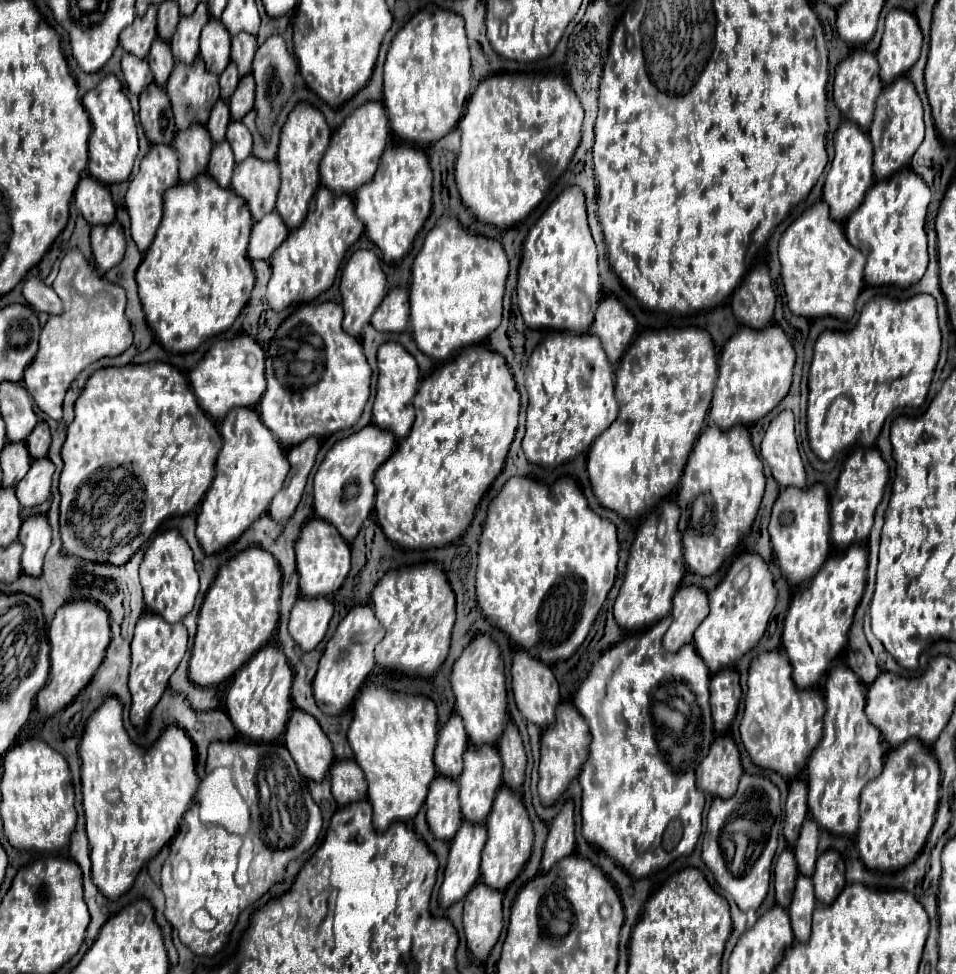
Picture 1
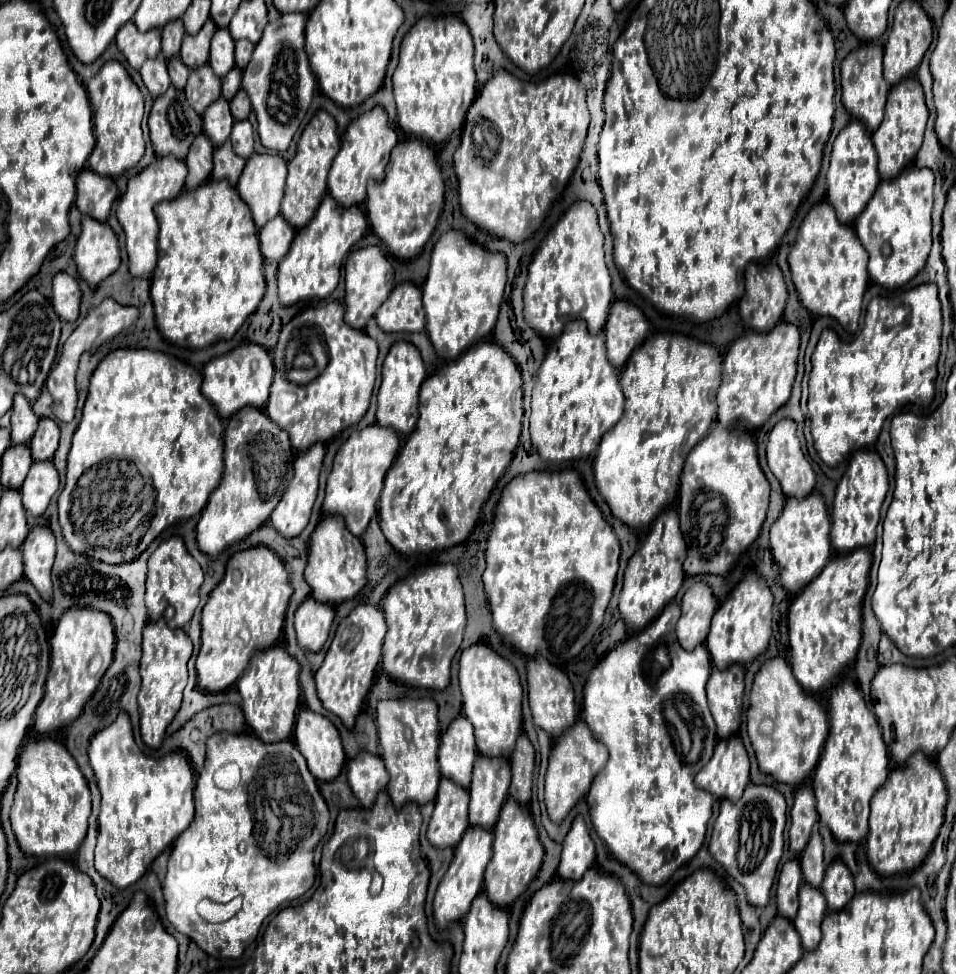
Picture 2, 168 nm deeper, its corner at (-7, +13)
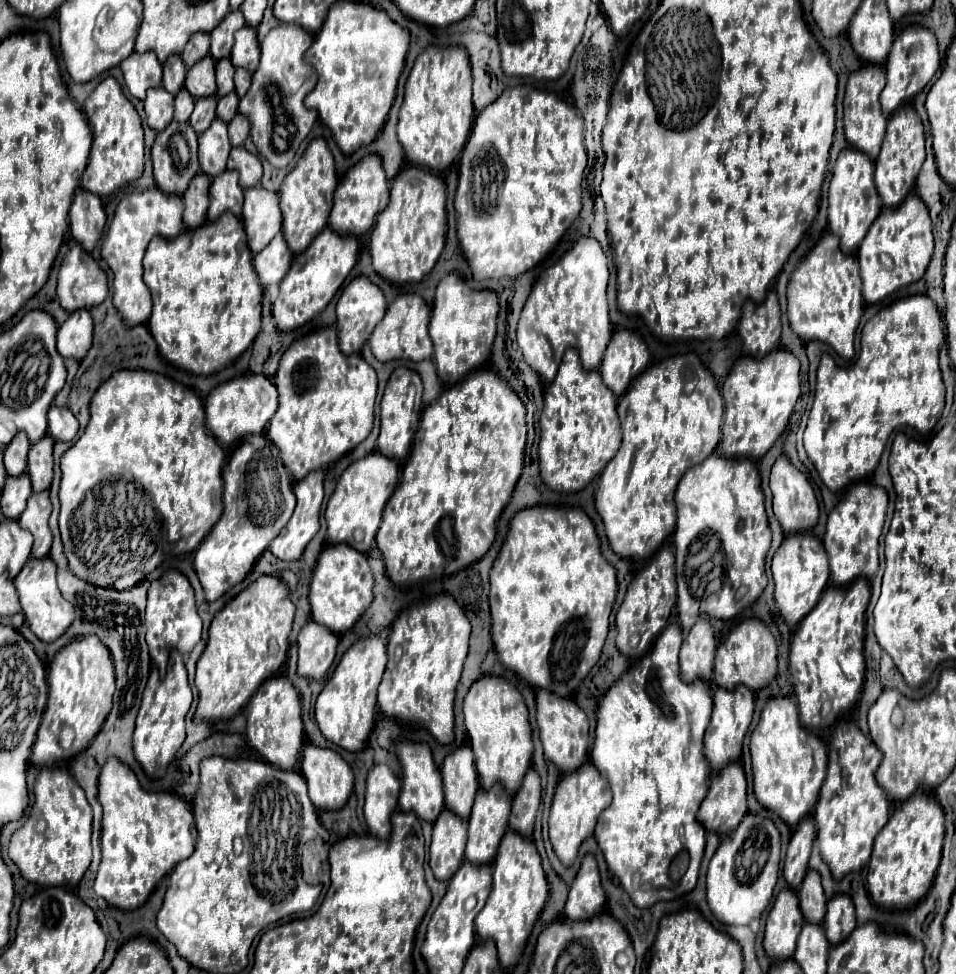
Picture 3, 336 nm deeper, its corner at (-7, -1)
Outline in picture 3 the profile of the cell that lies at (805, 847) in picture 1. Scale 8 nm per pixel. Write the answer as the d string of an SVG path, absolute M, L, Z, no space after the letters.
M809 871L805 875L801 887L797 889L797 897L799 897L805 921L823 923L823 917L825 917L825 911L827 911L825 909L827 897L823 893L821 879L819 879L819 875L815 875L815 871Z

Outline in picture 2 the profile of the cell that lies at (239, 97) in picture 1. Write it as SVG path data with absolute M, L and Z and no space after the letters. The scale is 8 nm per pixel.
M239 91L233 99L231 99L231 113L233 113L233 119L247 119L247 115L251 113L251 101L247 97L247 91Z

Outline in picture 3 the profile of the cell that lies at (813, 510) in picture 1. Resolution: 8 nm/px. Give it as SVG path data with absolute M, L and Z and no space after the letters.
M787 535L771 563L775 581L775 601L785 623L795 629L801 619L815 607L829 581L829 563L823 545L813 535Z

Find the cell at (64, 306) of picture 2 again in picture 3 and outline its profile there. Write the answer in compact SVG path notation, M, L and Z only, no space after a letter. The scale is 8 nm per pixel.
M75 311L59 327L57 351L61 357L71 357L83 361L93 345L93 321L89 311Z

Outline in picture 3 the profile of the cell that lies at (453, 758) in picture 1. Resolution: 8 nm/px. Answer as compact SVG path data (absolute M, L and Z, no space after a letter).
M463 745L453 753L449 753L441 767L441 775L445 789L445 807L455 815L459 815L461 819L469 819L473 799L479 789L471 749Z

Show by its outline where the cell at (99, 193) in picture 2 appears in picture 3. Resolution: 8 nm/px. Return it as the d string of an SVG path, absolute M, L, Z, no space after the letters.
M77 189L69 209L69 231L71 237L83 247L83 251L91 251L97 245L105 221L107 219L101 199L97 195L91 195L89 191Z

